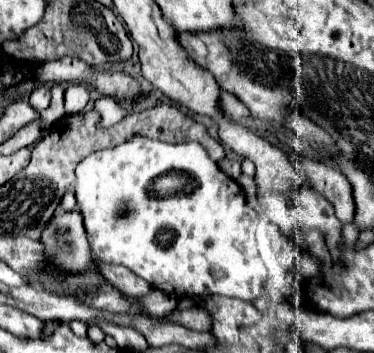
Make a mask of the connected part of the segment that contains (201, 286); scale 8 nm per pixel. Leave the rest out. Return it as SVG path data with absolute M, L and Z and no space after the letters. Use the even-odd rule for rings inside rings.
M134 136L132 140L116 148L98 150L86 160L82 160L76 168L74 192L80 204L80 212L84 216L84 226L88 232L88 240L92 244L92 252L98 260L106 264L124 264L136 276L150 282L152 288L164 290L178 298L184 294L220 294L252 302L256 296L260 296L262 284L266 280L264 264L267 264L268 245L265 245L265 236L260 234L259 228L258 234L254 234L258 214L248 204L240 184L236 180L230 180L230 176L218 168L218 164L206 154L202 144L168 144L160 140ZM170 170L184 170L192 178L196 186L190 194L158 194L158 190L154 188L156 176L164 176L164 172ZM160 230L174 232L174 240L166 248L160 246L156 240Z

